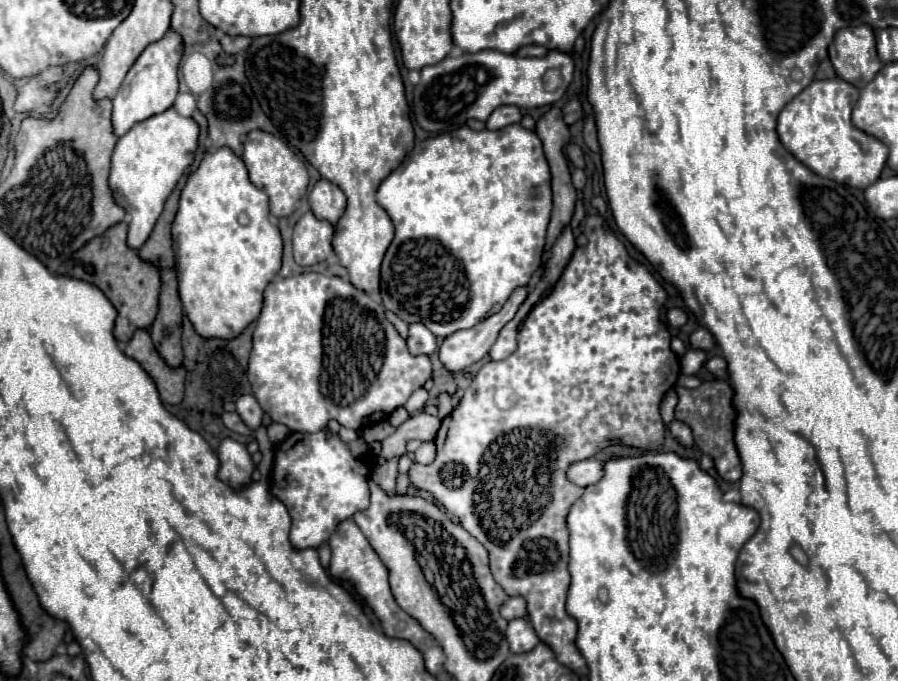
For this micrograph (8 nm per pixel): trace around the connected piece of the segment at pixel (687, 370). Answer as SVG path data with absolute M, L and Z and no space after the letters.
M689 349L681 357L681 371L683 374L694 375L699 372L707 359L707 352Z

